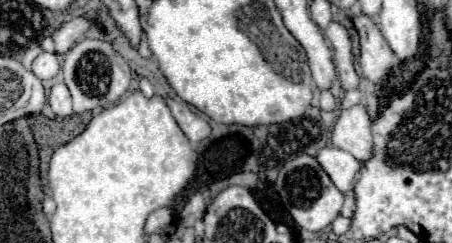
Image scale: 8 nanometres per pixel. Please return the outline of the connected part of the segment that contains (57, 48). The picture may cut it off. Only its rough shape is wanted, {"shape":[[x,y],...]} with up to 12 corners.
{"shape":[[74,18],[52,34],[54,52],[66,54],[84,36],[86,18]]}

